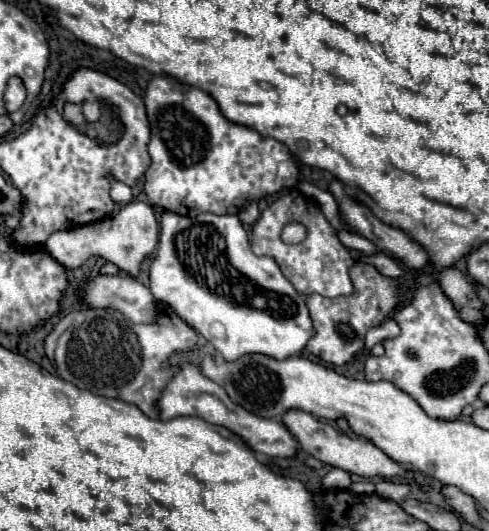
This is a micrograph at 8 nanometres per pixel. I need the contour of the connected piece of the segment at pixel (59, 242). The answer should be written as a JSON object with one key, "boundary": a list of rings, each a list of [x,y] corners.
{"boundary":[[[132,200],[126,204],[116,216],[104,218],[94,224],[74,226],[62,232],[54,232],[46,240],[46,250],[66,268],[78,268],[88,260],[88,256],[102,256],[108,262],[116,264],[118,268],[130,272],[132,276],[138,274],[140,262],[150,256],[158,244],[158,220],[156,210],[148,200]]]}

